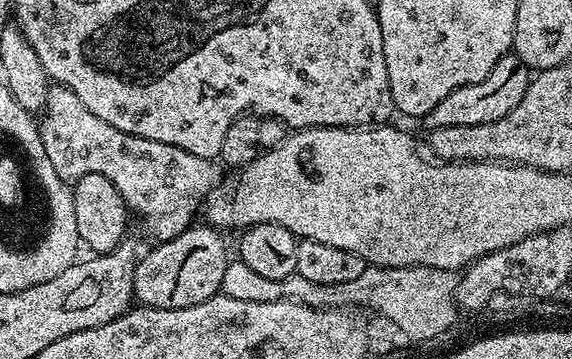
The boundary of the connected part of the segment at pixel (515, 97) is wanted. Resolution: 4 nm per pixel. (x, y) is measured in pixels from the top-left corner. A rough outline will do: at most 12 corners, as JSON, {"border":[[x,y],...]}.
{"border":[[506,53],[479,83],[455,87],[423,118],[426,130],[495,123],[531,80]]}

